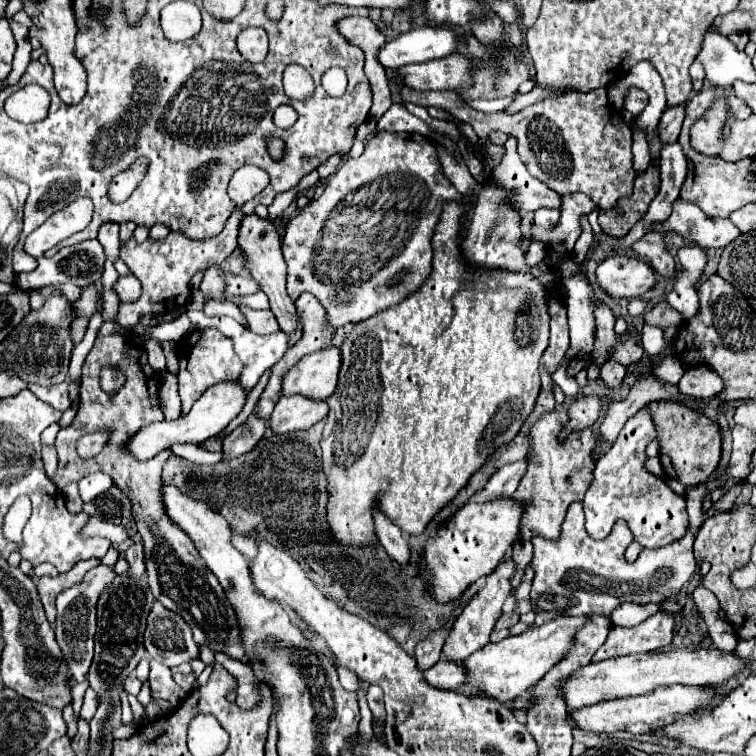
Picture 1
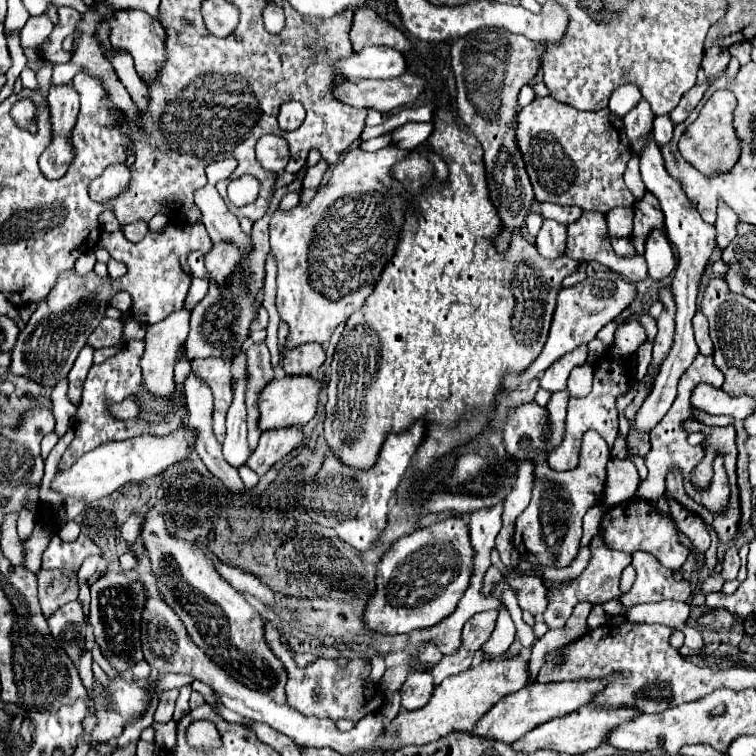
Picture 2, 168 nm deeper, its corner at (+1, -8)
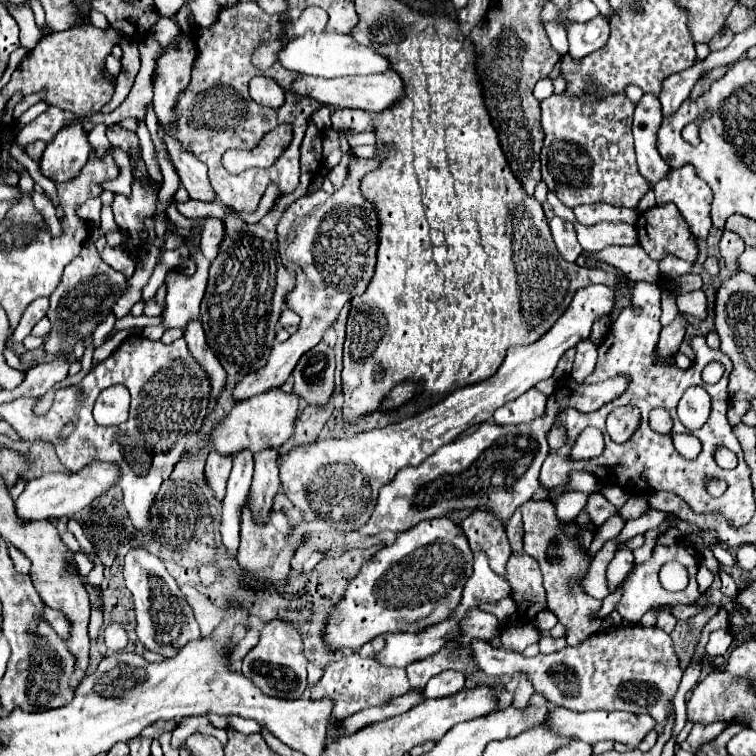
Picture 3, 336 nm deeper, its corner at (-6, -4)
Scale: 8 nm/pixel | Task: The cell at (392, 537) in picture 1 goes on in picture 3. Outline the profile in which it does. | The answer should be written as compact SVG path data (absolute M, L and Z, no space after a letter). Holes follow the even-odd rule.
M584 287L574 295L570 307L544 337L540 337L534 345L510 347L504 363L490 379L458 389L438 405L388 427L364 431L350 439L324 439L306 447L290 449L290 453L280 455L278 461L286 497L304 513L306 521L322 519L332 529L344 533L364 527L364 521L370 519L372 507L376 507L376 495L384 483L390 483L400 469L420 465L436 449L454 441L470 425L488 421L498 407L520 397L538 381L550 379L560 357L570 347L590 339L594 321L604 315L612 315L614 307L616 291L612 291L612 287Z

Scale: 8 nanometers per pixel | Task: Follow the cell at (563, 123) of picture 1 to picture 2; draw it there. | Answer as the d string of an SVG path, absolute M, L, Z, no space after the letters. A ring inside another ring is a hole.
M553 97L535 99L521 109L517 119L517 143L521 147L527 173L537 201L555 205L577 205L607 213L613 207L631 207L631 191L623 183L631 147L625 139L623 121L609 109L577 111L557 103Z

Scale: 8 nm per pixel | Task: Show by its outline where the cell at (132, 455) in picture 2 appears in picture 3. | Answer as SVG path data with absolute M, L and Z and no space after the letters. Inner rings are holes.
M92 461L90 465L84 465L78 473L48 473L38 479L28 481L24 493L18 497L16 513L24 521L34 519L52 519L52 517L72 517L74 513L88 507L96 497L104 495L110 487L116 485L116 479L120 479L120 467L118 463L100 463Z

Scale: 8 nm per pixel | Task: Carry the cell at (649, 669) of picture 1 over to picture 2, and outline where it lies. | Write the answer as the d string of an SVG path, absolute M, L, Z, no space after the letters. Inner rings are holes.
M533 683L531 687L523 687L521 691L507 695L497 703L491 711L487 711L479 723L469 729L469 735L473 737L483 737L483 739L493 739L493 741L503 741L503 743L513 743L513 739L519 739L525 735L525 731L531 731L533 727L547 723L555 717L569 715L569 711L575 711L581 705L589 705L589 699L601 689L601 683Z

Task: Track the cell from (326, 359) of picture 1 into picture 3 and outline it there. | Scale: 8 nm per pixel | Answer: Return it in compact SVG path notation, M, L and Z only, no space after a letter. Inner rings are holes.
M276 387L234 405L230 415L212 431L212 449L216 449L222 455L234 455L240 449L256 453L266 447L280 447L294 433L294 425L300 413L300 401L300 395L286 393L280 387Z

